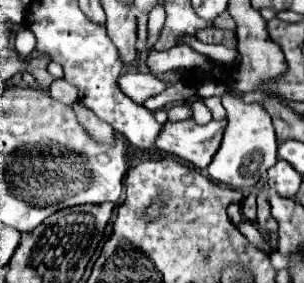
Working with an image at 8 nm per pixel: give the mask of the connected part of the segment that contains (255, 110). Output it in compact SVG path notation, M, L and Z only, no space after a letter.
M213 82L213 84L199 84L197 86L197 96L201 99L218 96L227 110L227 128L225 128L225 136L223 136L223 142L221 142L221 148L217 150L217 154L213 156L213 162L209 164L207 172L209 176L215 180L215 182L221 182L229 188L235 188L235 190L247 190L251 186L255 186L259 180L261 180L261 174L265 174L275 162L277 162L277 138L275 138L275 130L273 130L273 122L271 122L271 116L269 112L261 106L261 104L245 104L241 100L235 100L231 96L225 96L225 86L219 84L219 82Z

